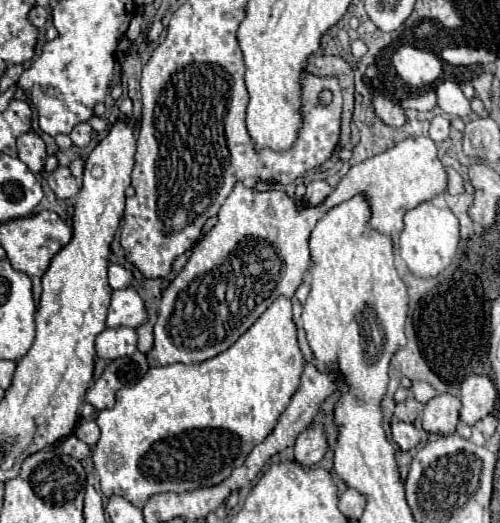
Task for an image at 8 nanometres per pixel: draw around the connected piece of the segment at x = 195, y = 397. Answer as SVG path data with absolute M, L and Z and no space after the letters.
M277 297L267 307L267 311L227 351L219 353L217 357L207 359L203 363L193 363L193 365L175 363L175 365L167 365L167 367L153 367L153 369L149 369L145 373L145 377L141 381L137 381L133 387L127 387L127 389L117 391L117 403L115 403L115 407L113 409L105 409L105 411L99 411L99 415L95 419L97 425L99 425L99 429L101 429L101 439L95 445L95 449L93 449L93 463L95 463L95 471L99 475L101 491L107 497L119 495L119 497L125 497L127 501L131 501L135 507L143 507L147 503L147 499L151 495L155 495L155 493L167 493L167 491L185 493L185 491L193 491L197 487L211 487L211 485L217 485L217 483L225 481L231 475L233 467L241 467L241 463L245 463L245 459L251 453L251 449L255 445L259 445L273 431L273 427L277 425L279 415L287 409L293 393L299 387L303 365L305 365L305 359L303 359L303 353L301 353L299 343L297 343L297 327L293 323L291 301L287 297Z

